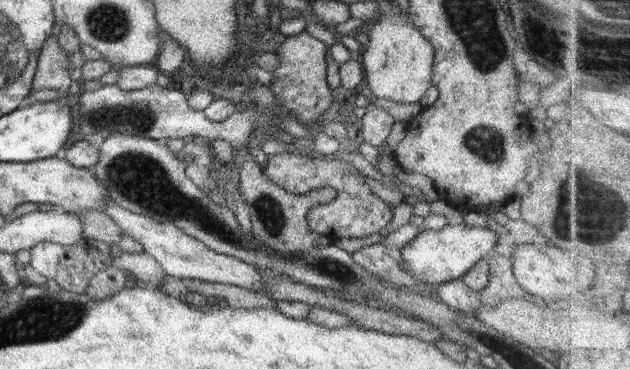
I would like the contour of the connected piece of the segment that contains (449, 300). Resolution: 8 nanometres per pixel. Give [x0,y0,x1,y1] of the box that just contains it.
[435,279,480,314]

